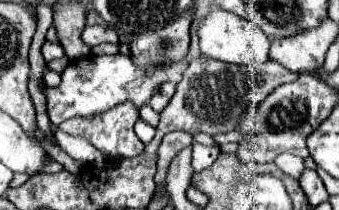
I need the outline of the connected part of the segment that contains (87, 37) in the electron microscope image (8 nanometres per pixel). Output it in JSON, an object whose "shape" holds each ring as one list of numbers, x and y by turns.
{"shape":[[87,26,83,30,83,42,87,42,89,46,97,46,97,44,103,44,103,42,117,44,119,38,117,38,117,32,107,28,107,26]]}

